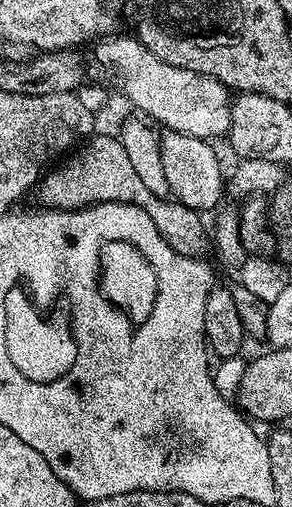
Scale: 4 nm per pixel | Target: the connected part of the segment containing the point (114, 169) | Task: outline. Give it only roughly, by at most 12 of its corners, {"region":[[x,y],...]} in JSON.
{"region":[[116,136],[42,176],[45,209],[138,205],[176,253],[204,258],[202,214],[155,196]]}

